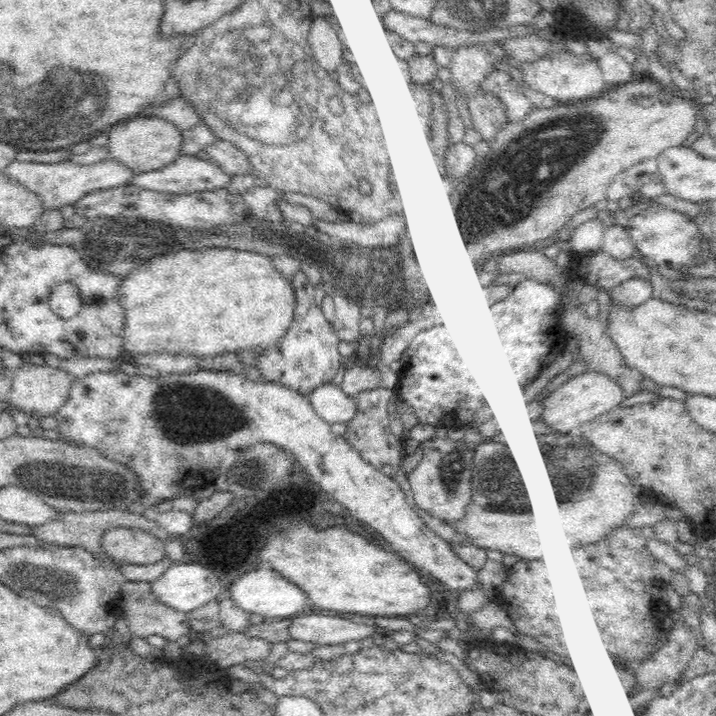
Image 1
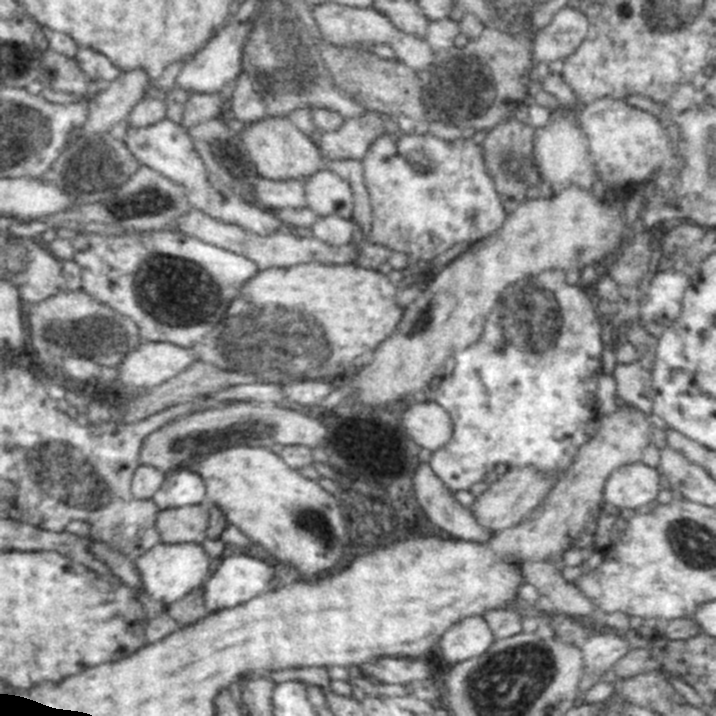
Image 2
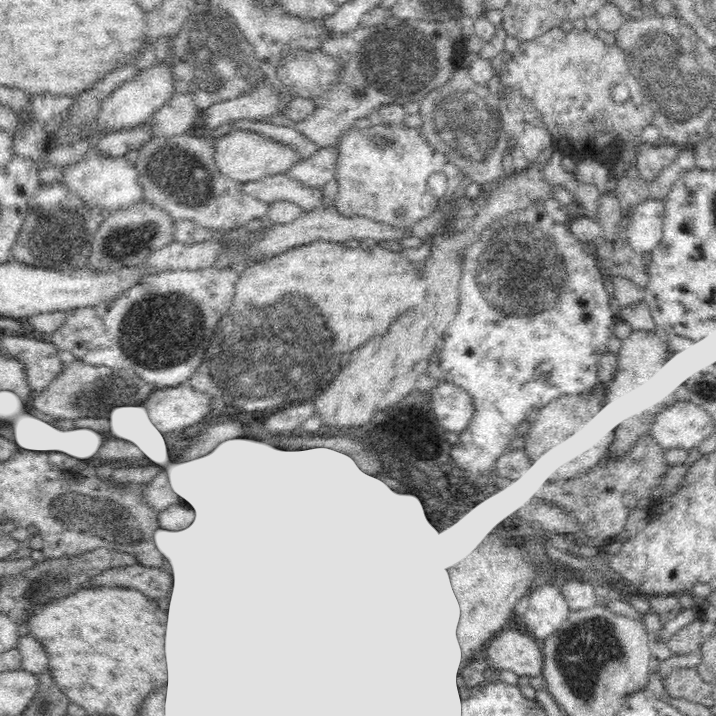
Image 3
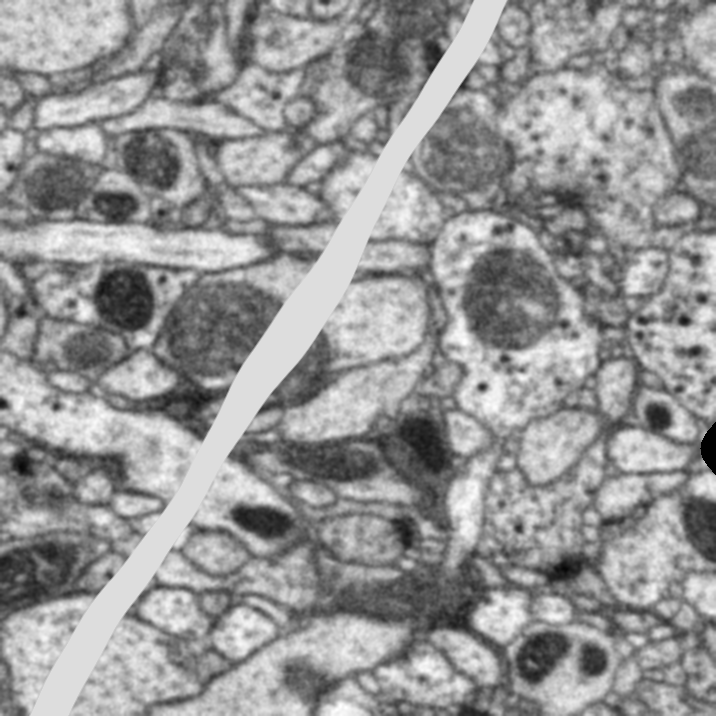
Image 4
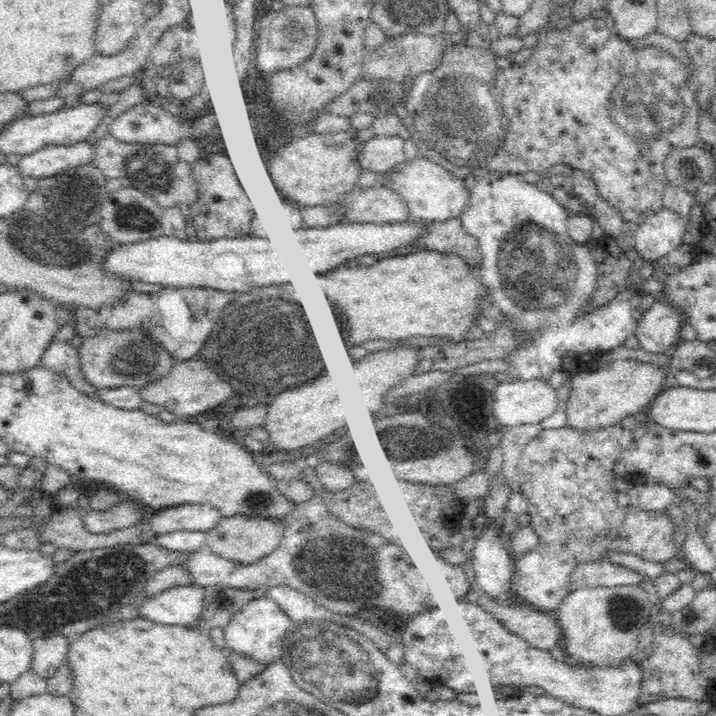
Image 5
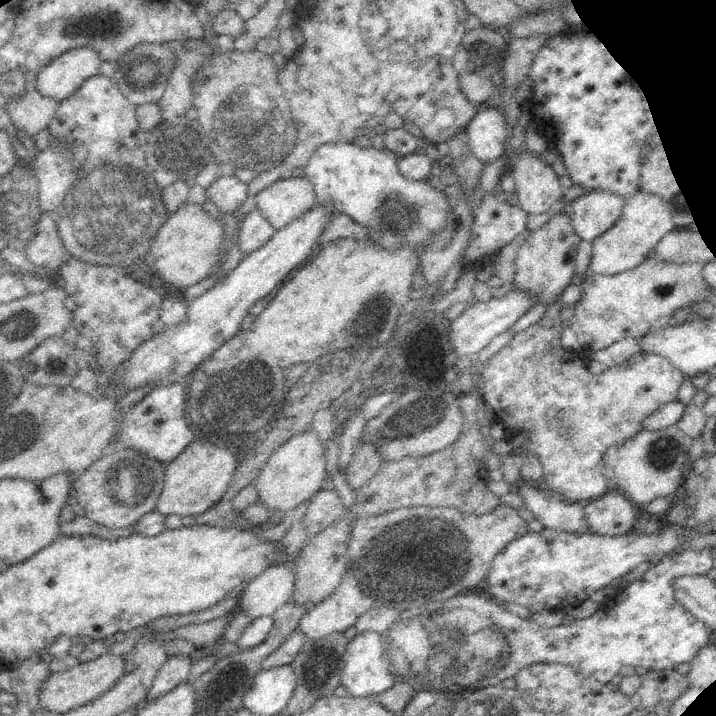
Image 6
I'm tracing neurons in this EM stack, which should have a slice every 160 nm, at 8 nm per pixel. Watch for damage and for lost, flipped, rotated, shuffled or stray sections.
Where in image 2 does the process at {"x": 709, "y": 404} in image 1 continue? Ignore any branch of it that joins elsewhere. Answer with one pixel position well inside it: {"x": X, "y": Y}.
{"x": 699, "y": 487}

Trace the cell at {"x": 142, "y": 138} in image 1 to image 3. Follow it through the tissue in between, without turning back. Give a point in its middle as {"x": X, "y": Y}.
{"x": 246, "y": 157}

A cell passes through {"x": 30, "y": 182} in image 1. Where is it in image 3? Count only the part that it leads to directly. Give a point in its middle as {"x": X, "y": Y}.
{"x": 307, "y": 197}

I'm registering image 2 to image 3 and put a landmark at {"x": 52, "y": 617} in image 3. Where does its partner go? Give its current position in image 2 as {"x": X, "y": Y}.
{"x": 5, "y": 589}

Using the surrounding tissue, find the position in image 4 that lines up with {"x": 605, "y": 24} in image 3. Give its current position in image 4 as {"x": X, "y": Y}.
{"x": 628, "y": 76}

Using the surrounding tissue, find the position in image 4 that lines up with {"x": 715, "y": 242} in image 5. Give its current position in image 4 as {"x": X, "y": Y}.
{"x": 695, "y": 286}

